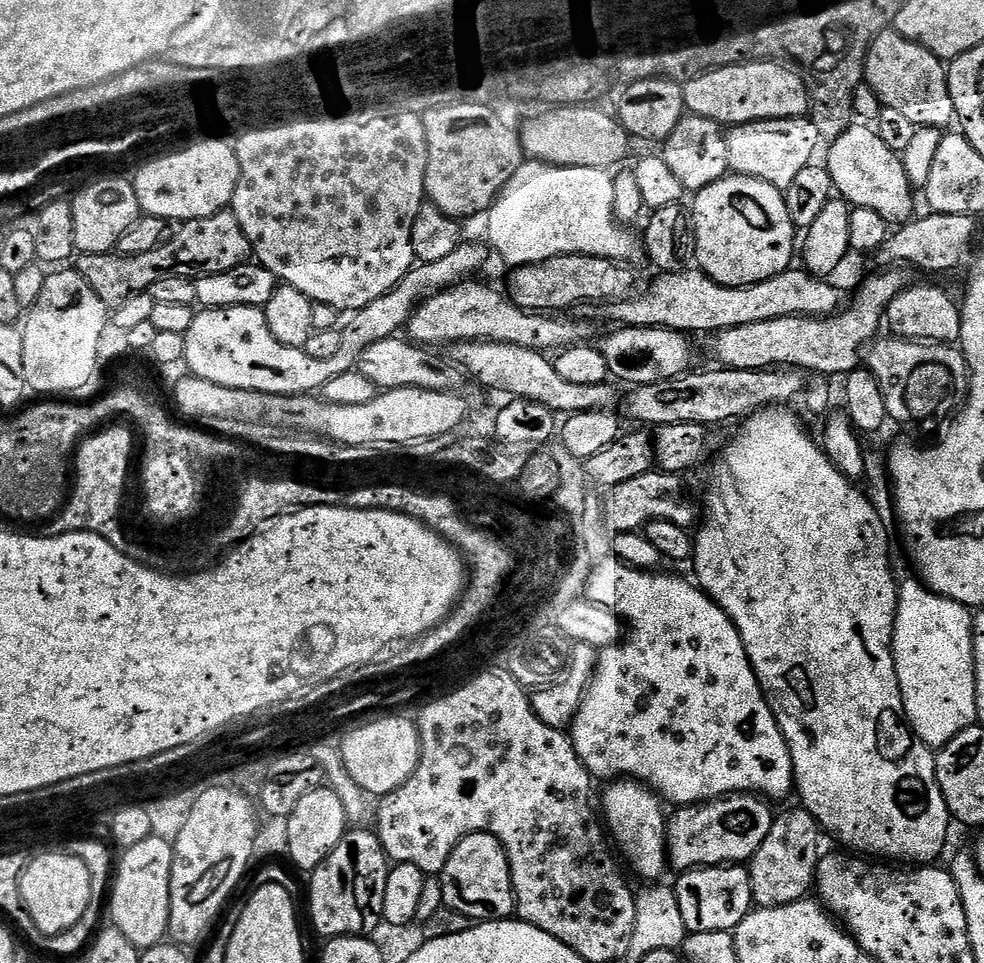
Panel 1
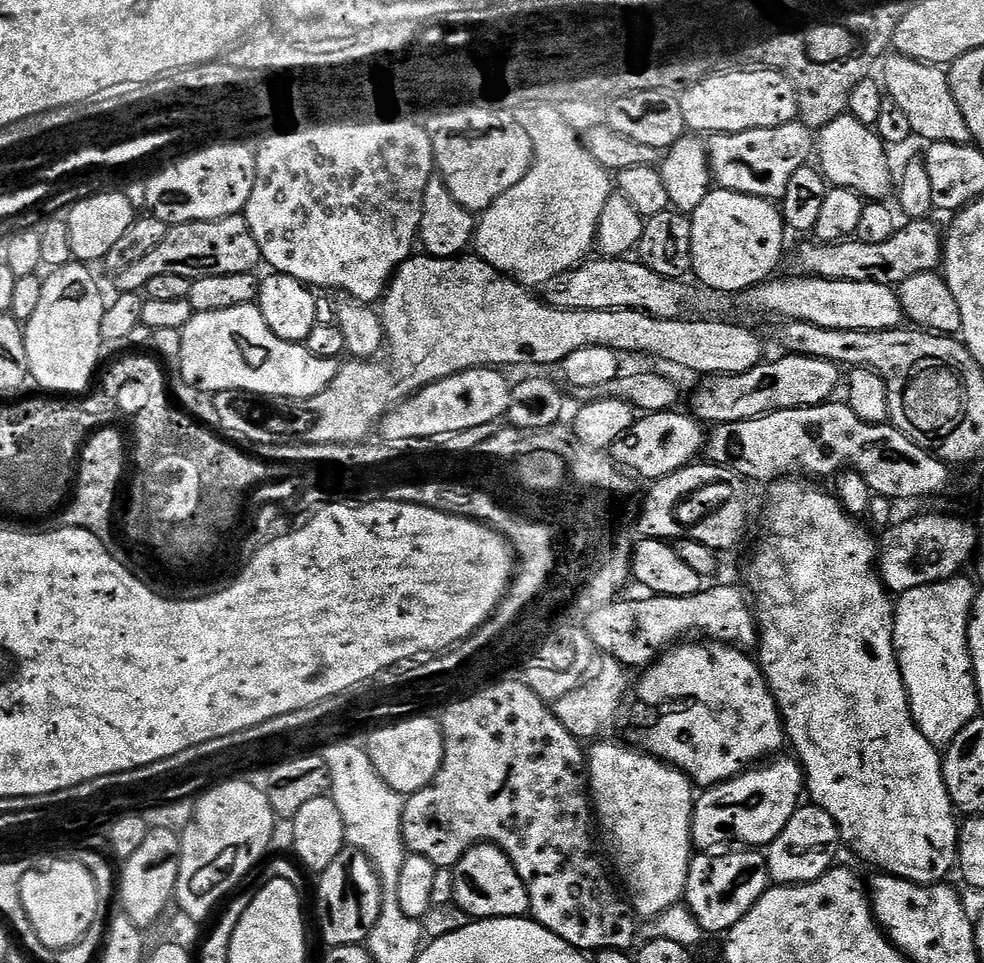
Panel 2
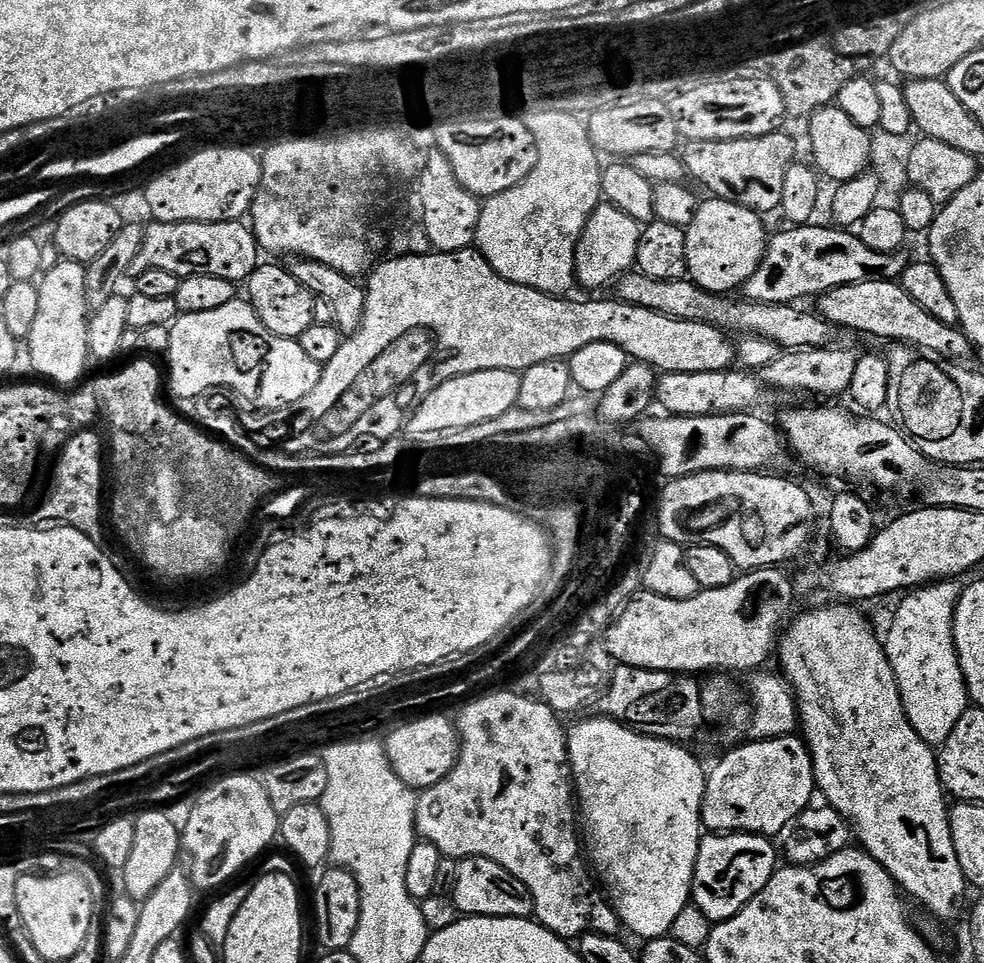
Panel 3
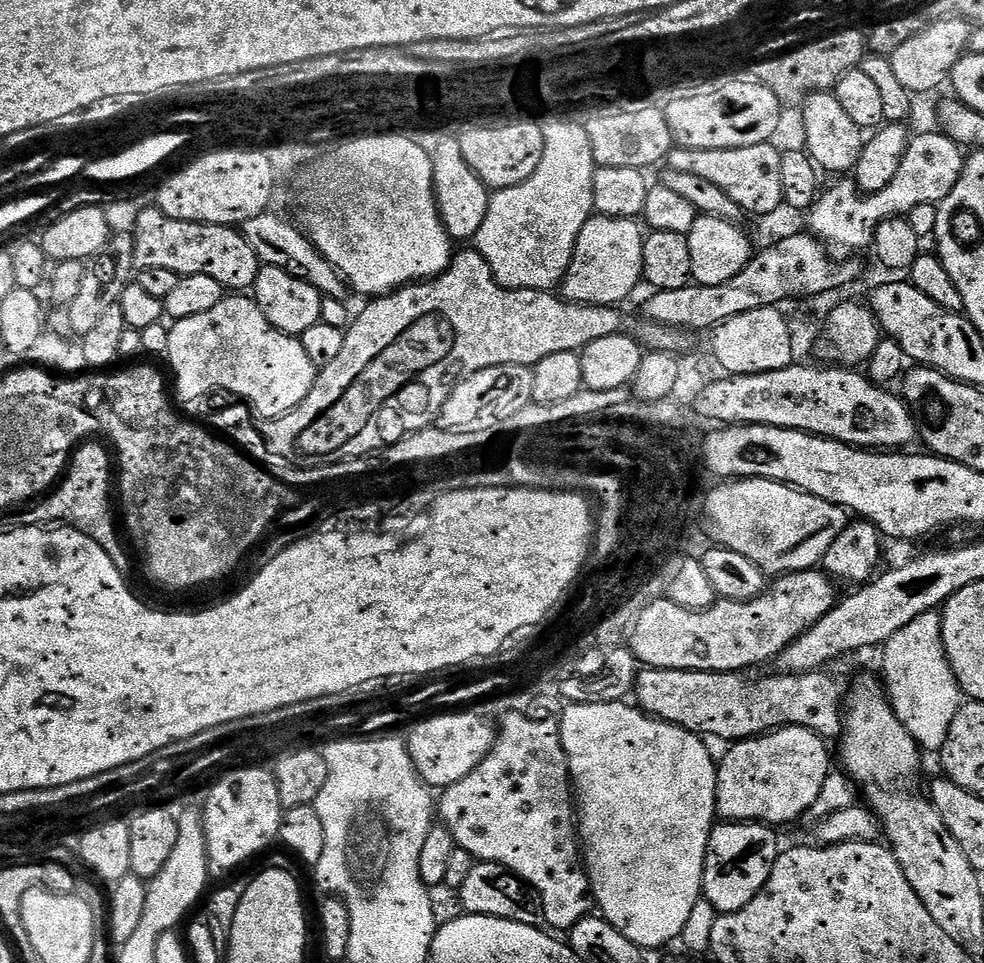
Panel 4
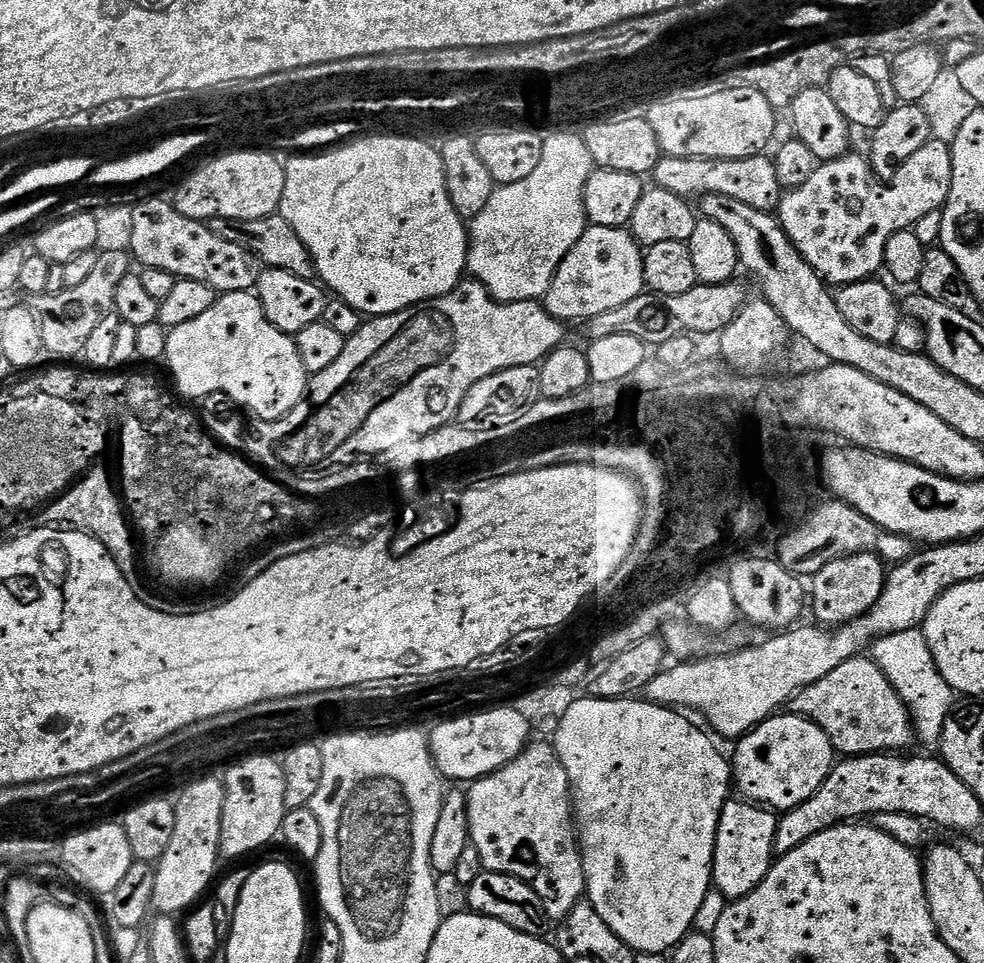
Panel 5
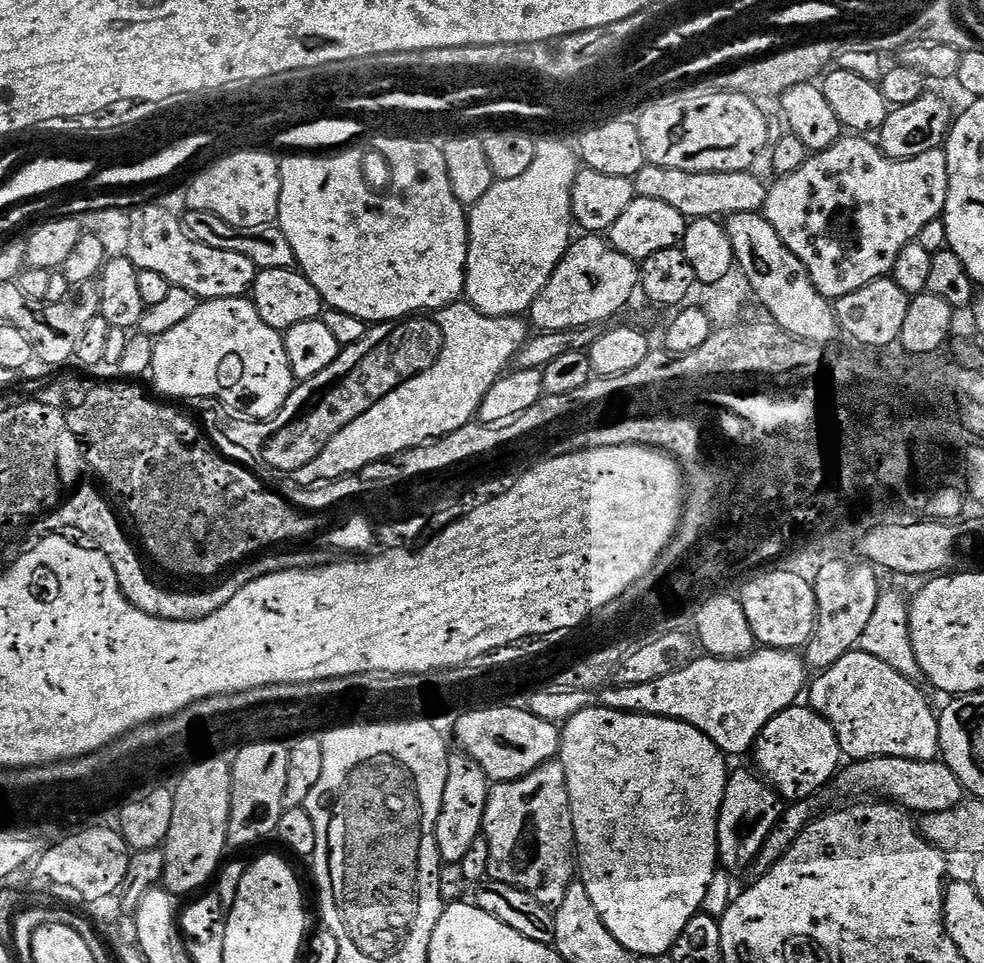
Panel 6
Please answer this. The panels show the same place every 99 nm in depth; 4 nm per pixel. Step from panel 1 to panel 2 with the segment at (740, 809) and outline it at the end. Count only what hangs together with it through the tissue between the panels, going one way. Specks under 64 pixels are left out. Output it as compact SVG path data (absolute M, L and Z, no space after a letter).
M769 759L763 766L756 766L747 772L741 772L732 780L724 780L720 784L705 787L701 791L704 793L701 796L699 793L695 797L692 805L693 849L704 854L723 849L725 846L747 846L752 850L764 850L774 842L774 838L778 838L778 834L782 834L782 830L786 830L786 822L790 822L797 808L801 807L800 795L802 797L805 795L806 781L803 768L795 759L780 759Z

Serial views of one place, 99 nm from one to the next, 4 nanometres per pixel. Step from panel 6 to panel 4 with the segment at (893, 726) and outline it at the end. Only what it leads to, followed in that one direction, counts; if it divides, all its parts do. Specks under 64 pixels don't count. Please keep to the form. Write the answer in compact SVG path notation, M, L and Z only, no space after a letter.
M645 667L643 671L637 675L636 678L636 687L634 689L634 700L637 705L643 711L647 712L649 716L657 719L657 720L664 720L667 724L677 724L678 726L682 726L688 732L694 732L699 734L701 737L709 738L708 736L717 736L720 740L728 740L727 742L735 742L737 740L750 740L753 738L759 738L761 736L765 736L767 732L776 732L779 728L808 728L811 732L817 732L818 735L823 736L825 738L833 738L839 737L841 733L843 733L845 729L845 721L842 719L842 708L840 710L840 680L836 676L831 676L828 673L828 670L817 670L815 672L789 672L787 674L775 674L776 676L752 676L756 674L749 674L747 671L743 672L687 672L686 670L670 670L669 668L649 668Z

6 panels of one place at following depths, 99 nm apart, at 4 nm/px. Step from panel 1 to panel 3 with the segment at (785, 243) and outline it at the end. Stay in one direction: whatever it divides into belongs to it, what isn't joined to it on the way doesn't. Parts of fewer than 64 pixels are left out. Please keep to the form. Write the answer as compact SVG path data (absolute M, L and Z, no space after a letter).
M705 199L696 211L694 222L686 229L688 276L702 290L732 294L758 270L768 249L770 232L764 229L761 213L729 200Z

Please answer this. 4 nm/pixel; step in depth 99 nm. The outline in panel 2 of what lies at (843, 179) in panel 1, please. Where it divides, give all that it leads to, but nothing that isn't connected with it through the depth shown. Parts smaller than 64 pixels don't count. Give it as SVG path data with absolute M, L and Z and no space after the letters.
M839 116L830 122L830 126L819 129L818 156L819 152L818 167L829 185L856 192L868 202L883 201L887 197L884 195L893 191L894 174L892 178L889 149L873 129L858 122L853 116Z

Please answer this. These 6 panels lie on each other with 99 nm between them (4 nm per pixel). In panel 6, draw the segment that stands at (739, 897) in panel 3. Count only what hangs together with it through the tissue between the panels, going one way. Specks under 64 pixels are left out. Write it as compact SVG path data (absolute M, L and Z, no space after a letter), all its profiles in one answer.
M740 768L729 775L720 817L717 819L718 864L729 874L747 873L751 869L754 858L758 858L766 838L770 838L770 830L774 830L786 807L780 793L763 776L752 772Z

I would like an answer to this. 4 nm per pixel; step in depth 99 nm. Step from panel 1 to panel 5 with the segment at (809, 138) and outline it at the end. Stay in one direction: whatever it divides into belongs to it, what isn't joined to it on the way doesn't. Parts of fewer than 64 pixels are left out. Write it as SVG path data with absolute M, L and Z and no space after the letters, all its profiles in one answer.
M768 154L733 160L674 158L661 155L650 176L651 179L656 179L653 180L655 187L670 190L670 194L678 194L685 198L724 194L726 198L734 198L738 202L746 202L746 206L754 206L754 210L770 213L775 213L780 206L782 189L778 182L778 173L774 170L772 156Z

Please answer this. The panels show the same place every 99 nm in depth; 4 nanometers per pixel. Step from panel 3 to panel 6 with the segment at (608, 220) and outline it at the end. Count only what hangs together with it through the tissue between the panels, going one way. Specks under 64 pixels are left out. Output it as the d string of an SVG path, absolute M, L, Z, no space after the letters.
M584 234L569 243L566 254L558 262L554 274L546 282L546 286L534 298L530 309L530 324L533 329L540 332L553 332L554 330L574 330L582 326L598 324L607 325L611 316L616 316L628 304L632 295L637 295L640 282L640 269L637 261L622 254L613 246L611 240L600 234Z

